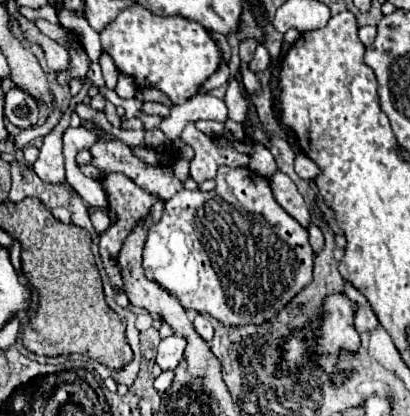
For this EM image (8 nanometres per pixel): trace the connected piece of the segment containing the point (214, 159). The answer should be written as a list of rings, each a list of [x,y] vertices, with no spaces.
[[[190,122],[184,132],[180,134],[180,140],[188,146],[194,148],[194,158],[190,162],[190,176],[202,184],[208,178],[216,176],[218,166],[226,164],[232,168],[238,166],[248,166],[248,154],[240,154],[236,152],[232,146],[222,146],[218,148],[216,144],[212,144],[212,138],[206,136],[204,132],[196,130],[196,126]]]

